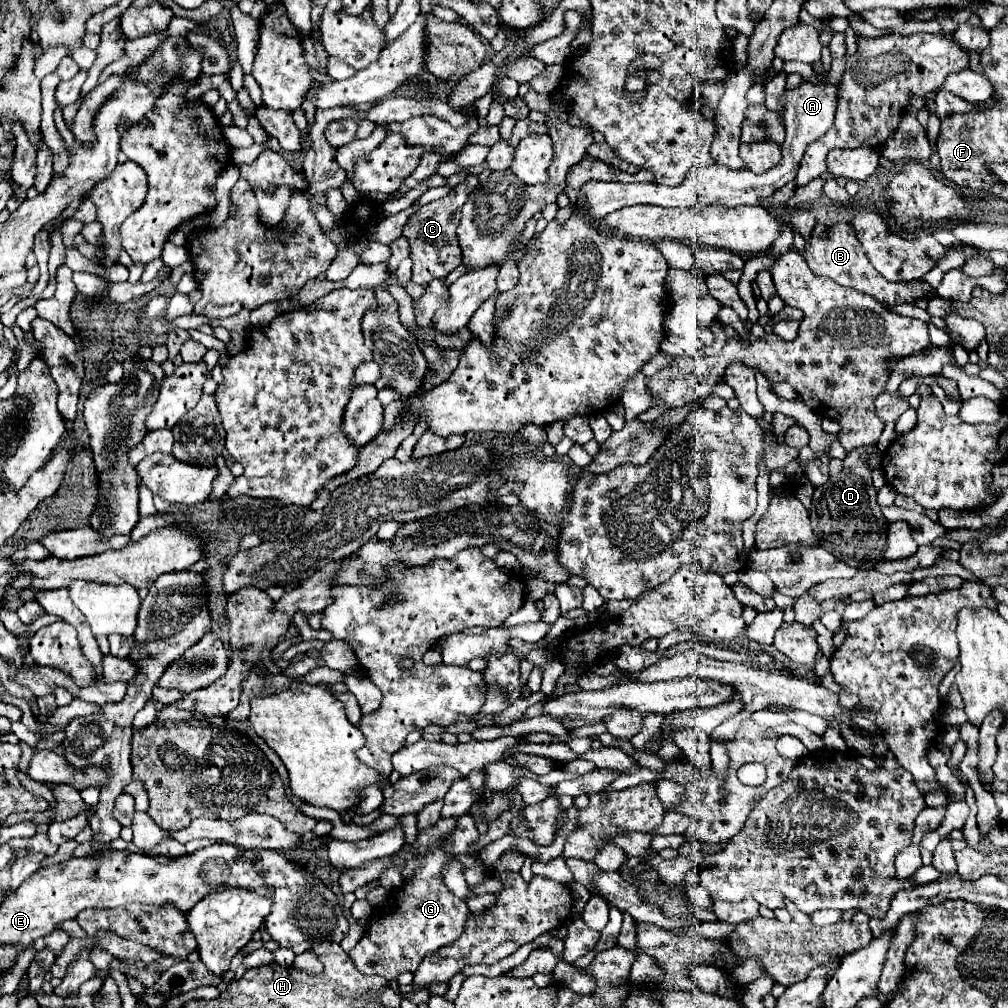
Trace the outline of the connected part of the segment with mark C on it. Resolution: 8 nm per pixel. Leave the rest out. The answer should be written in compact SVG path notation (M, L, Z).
M469 176L465 182L457 184L445 198L433 200L429 204L417 208L417 212L411 214L411 218L403 226L403 236L411 244L411 254L409 254L409 258L413 260L413 278L411 280L415 284L427 286L431 280L445 278L449 272L453 272L461 264L457 226L459 226L459 218L461 218L461 206L467 202L467 194L475 188L475 184L473 186L469 184L469 180L473 180L477 184L477 180Z

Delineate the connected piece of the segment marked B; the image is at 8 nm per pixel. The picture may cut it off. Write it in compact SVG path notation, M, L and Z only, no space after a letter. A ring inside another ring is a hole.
M835 224L831 226L829 230L829 238L827 240L821 240L821 238L811 238L807 240L807 246L803 250L803 256L811 268L813 274L817 276L827 276L831 280L835 280L839 286L845 286L845 288L851 288L851 290L859 290L863 294L869 294L869 296L875 296L879 302L887 304L887 306L897 306L897 304L915 304L917 300L921 298L931 298L935 292L933 288L923 282L923 280L913 280L913 282L889 282L887 278L883 278L875 268L873 264L869 262L869 258L865 256L857 236L855 236L855 230L851 224Z

